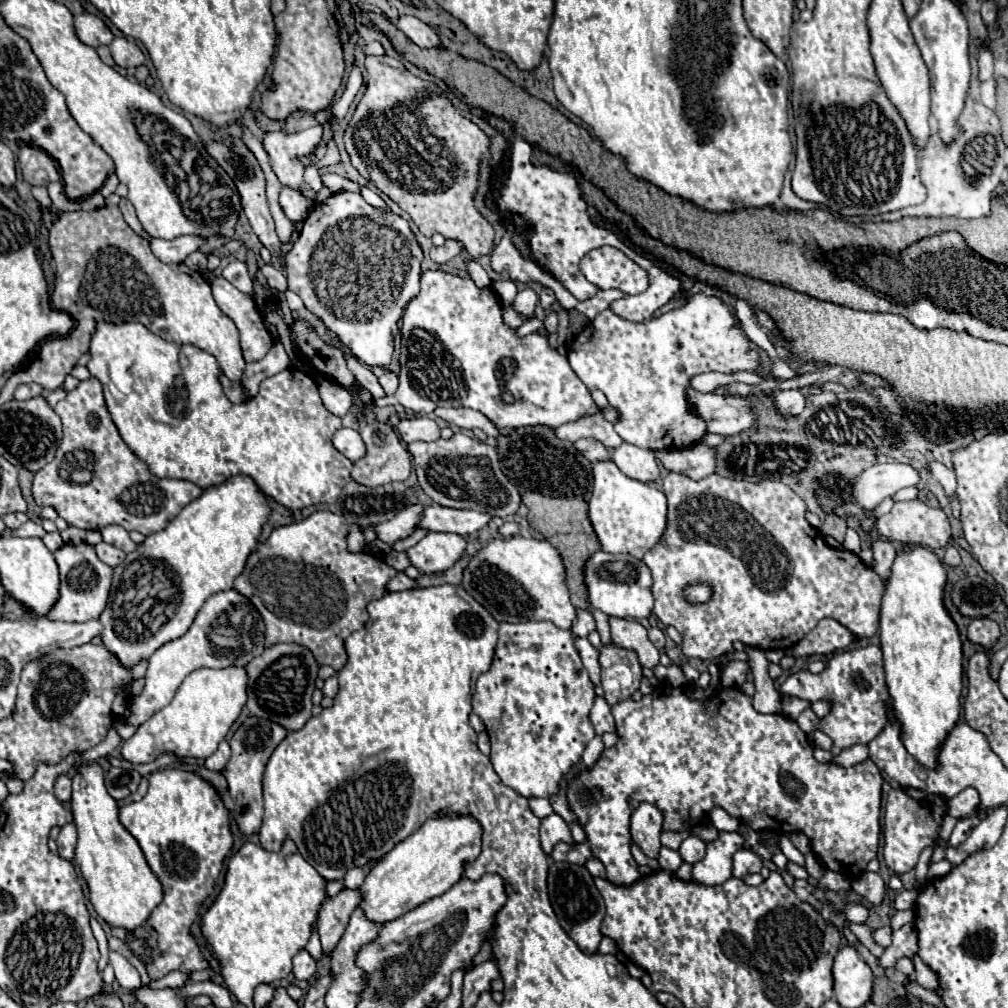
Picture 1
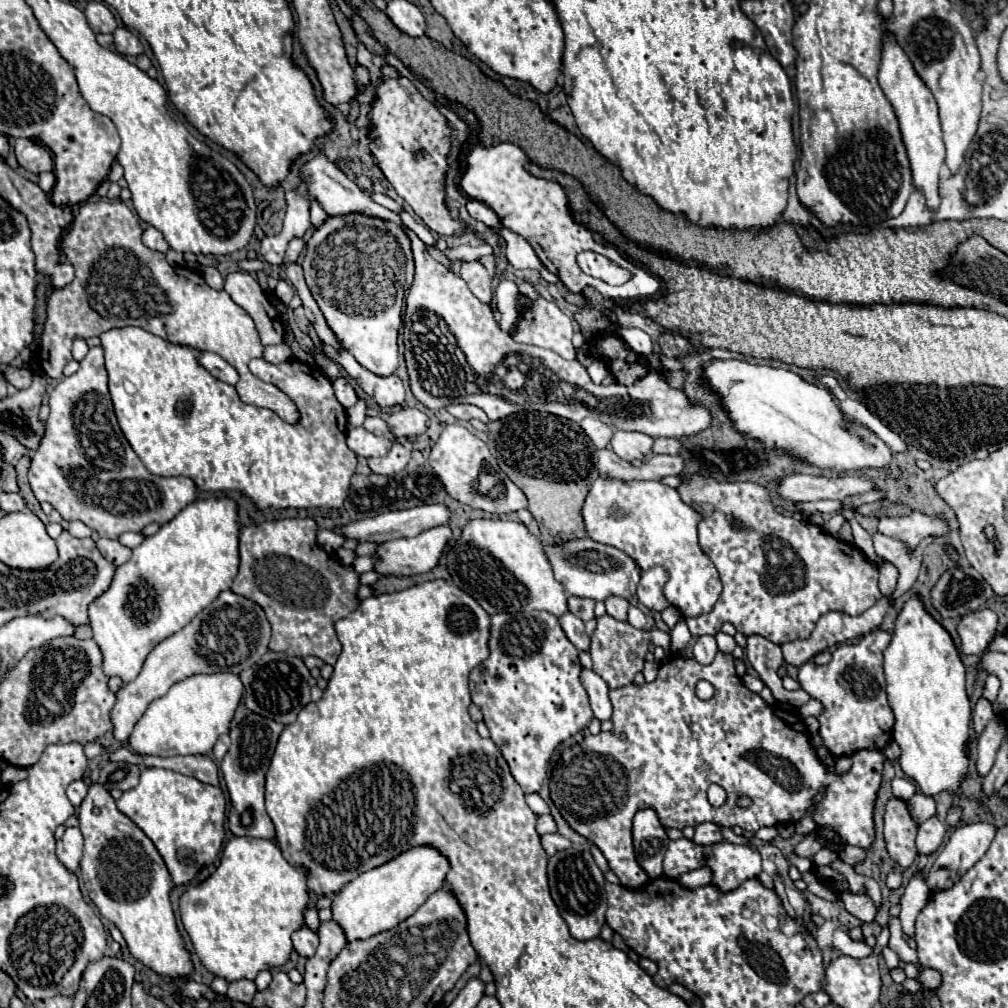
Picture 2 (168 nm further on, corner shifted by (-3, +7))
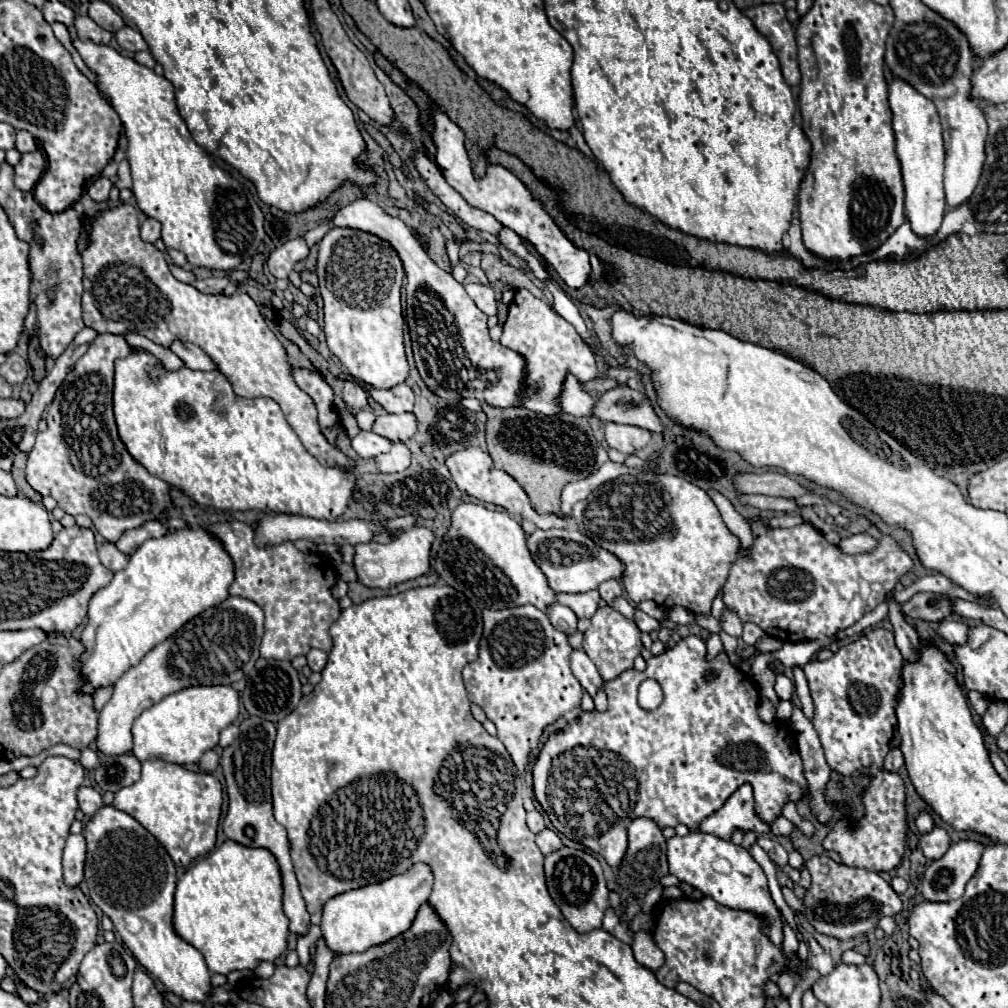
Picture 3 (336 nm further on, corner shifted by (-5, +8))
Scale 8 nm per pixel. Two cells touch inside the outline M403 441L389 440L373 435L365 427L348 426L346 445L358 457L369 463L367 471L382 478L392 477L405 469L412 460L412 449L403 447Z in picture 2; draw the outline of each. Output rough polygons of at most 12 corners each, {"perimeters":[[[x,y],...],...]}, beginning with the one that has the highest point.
{"perimeters":[[[348,426],[346,445],[361,459],[383,458],[397,440]],[[397,441],[383,458],[366,458],[367,471],[392,477],[412,460],[412,449]]]}

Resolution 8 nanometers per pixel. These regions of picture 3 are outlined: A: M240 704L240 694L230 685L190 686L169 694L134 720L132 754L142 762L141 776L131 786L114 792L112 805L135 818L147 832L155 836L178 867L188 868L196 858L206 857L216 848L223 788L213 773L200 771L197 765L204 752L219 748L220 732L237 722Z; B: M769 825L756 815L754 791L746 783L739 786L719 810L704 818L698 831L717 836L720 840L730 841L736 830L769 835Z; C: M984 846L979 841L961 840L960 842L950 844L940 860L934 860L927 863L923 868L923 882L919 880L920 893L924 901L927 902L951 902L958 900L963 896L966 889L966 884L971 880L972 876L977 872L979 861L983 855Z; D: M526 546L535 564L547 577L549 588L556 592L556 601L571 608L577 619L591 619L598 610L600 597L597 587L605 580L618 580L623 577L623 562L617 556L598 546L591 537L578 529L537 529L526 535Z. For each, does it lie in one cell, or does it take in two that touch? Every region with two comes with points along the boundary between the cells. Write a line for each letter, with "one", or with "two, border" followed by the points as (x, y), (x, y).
A: two, border (142, 762), (150, 759), (164, 759), (196, 768)
B: one
C: one
D: two, border (595, 589), (575, 592), (556, 594)

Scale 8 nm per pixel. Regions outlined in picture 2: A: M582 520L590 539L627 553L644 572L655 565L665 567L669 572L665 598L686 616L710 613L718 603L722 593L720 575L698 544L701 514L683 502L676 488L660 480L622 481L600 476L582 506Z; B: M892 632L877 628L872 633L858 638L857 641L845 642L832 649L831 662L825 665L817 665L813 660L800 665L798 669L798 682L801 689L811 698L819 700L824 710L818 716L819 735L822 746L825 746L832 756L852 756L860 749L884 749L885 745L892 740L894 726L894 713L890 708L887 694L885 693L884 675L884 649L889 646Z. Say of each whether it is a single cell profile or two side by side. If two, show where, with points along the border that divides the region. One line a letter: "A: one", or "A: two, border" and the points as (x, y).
A: one
B: one

